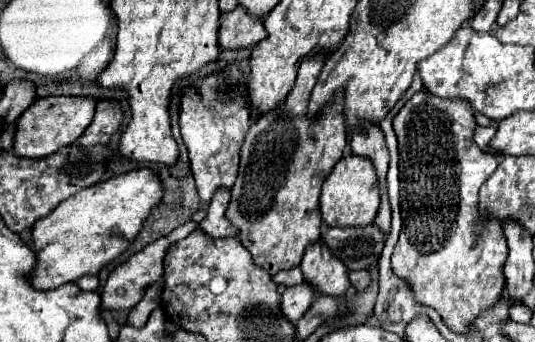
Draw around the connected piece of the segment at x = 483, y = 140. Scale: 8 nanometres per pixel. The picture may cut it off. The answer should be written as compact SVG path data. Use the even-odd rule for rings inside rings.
M477 125L477 129L475 129L475 143L479 145L479 149L483 149L485 153L493 153L493 155L501 155L497 149L493 149L489 143L491 143L491 139L495 137L497 132L497 127L495 125L491 126L481 126Z

